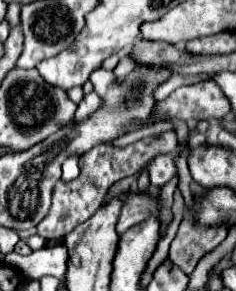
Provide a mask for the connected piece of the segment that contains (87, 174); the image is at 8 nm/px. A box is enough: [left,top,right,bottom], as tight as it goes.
[37,130,177,240]

